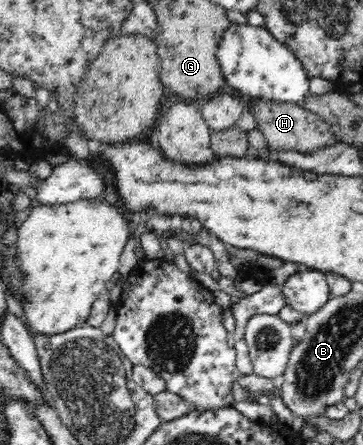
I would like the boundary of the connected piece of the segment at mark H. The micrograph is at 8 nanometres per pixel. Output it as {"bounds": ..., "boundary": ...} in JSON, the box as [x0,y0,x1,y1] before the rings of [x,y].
{"bounds":[244,96,337,153],"boundary":[[[249,96],[244,99],[257,125],[256,129],[260,130],[267,146],[272,149],[295,149],[302,153],[310,153],[320,147],[337,144],[330,126],[317,113],[304,109],[300,104],[268,101]]]}

